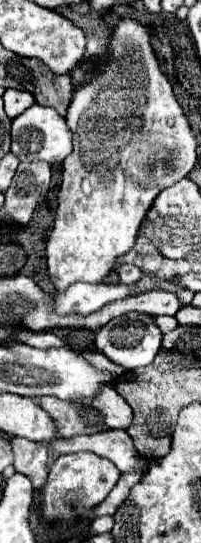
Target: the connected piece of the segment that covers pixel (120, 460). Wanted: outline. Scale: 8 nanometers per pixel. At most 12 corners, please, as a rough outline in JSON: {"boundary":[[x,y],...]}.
{"boundary":[[122,430],[58,438],[66,452],[94,452],[118,470],[140,468],[132,438]]}

